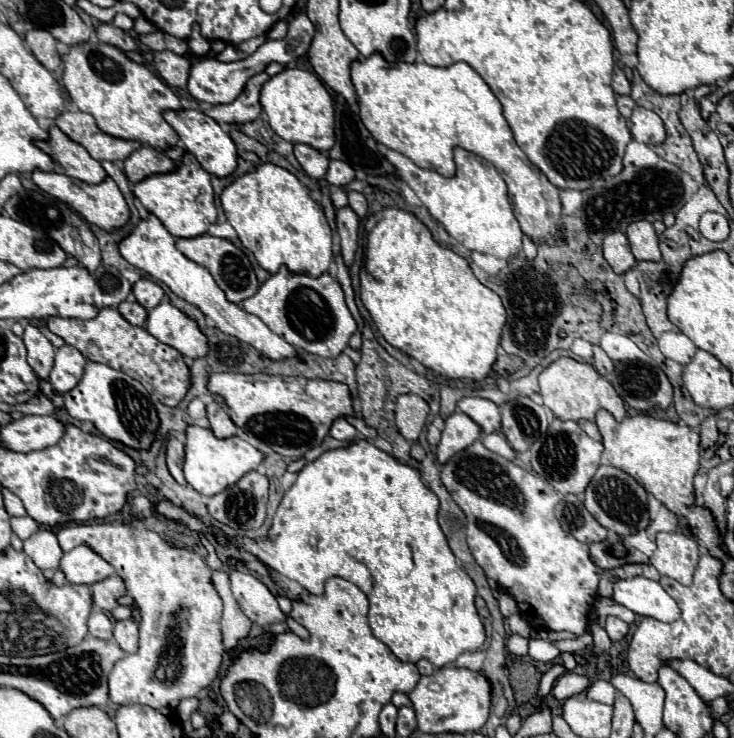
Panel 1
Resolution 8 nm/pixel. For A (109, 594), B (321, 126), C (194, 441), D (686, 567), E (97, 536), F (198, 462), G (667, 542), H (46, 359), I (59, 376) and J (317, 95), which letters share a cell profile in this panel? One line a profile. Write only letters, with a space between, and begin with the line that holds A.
A
B J
C F
D G
E
H
I

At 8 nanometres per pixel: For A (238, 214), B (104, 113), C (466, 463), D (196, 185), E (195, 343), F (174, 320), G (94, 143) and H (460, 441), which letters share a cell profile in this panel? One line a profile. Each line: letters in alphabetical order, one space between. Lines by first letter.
A
B
C
D
E F
G
H

